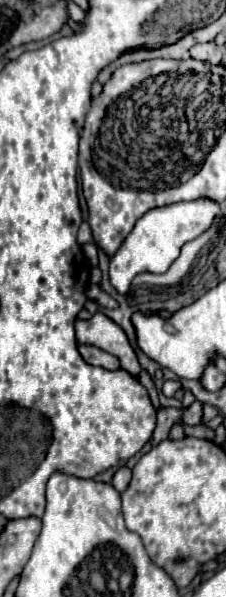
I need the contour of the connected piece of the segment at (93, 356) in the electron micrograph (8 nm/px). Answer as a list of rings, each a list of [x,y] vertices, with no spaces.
[[[81,345],[79,351],[81,351],[81,355],[83,355],[89,363],[93,363],[93,365],[101,365],[101,367],[111,369],[111,371],[113,371],[113,369],[119,369],[119,361],[117,361],[113,355],[101,351],[101,349],[95,349],[95,347],[89,347],[89,345]]]

